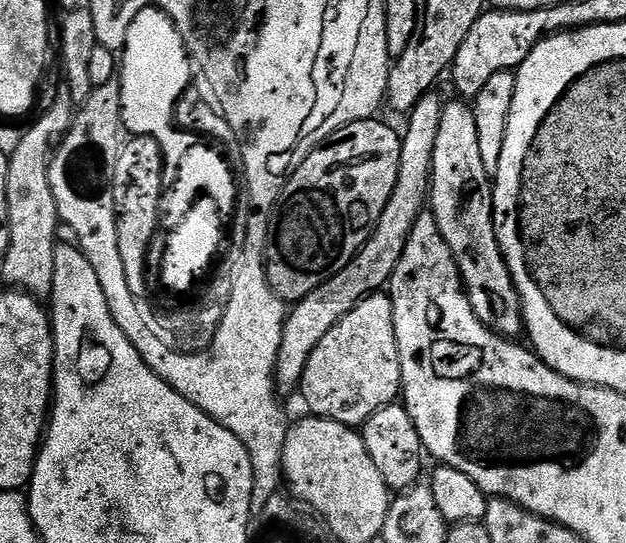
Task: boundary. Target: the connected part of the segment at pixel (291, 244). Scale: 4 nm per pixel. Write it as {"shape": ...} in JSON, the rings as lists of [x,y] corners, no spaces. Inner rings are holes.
{"shape":[[[374,117],[355,121],[332,132],[306,155],[281,190],[269,217],[269,233],[265,236],[265,276],[272,291],[286,304],[299,302],[311,289],[319,289],[323,281],[335,277],[375,233],[379,217],[383,217],[383,209],[387,209],[387,201],[395,189],[401,160],[398,128],[396,131],[379,120]]]}

